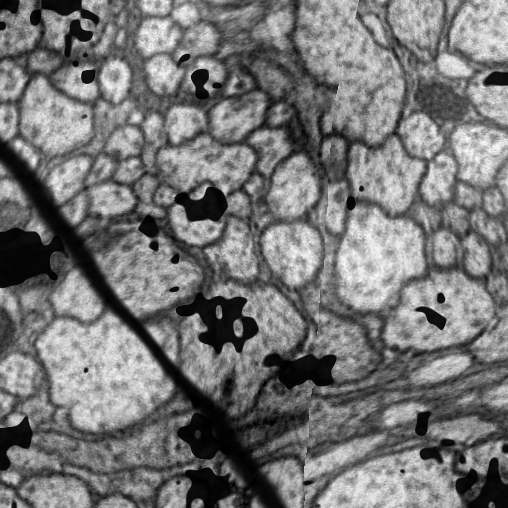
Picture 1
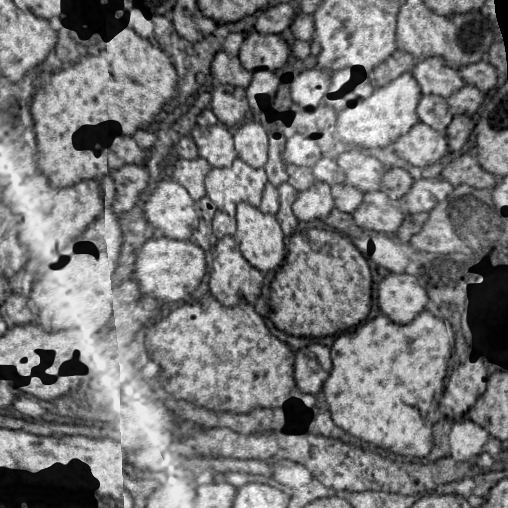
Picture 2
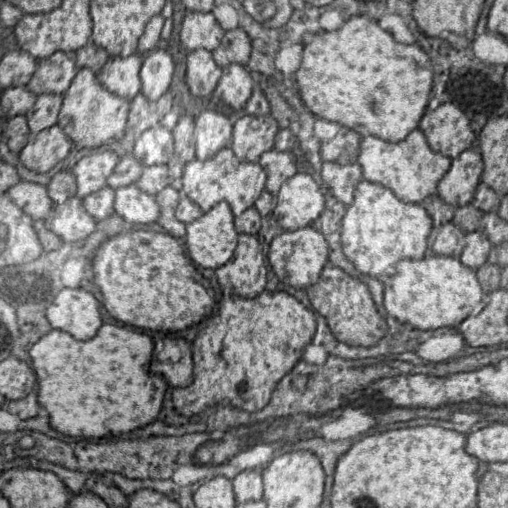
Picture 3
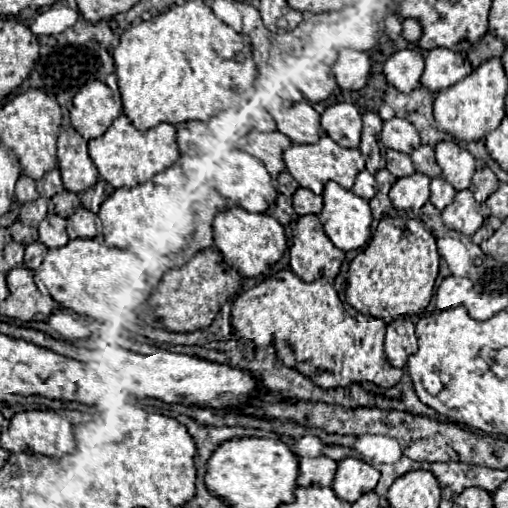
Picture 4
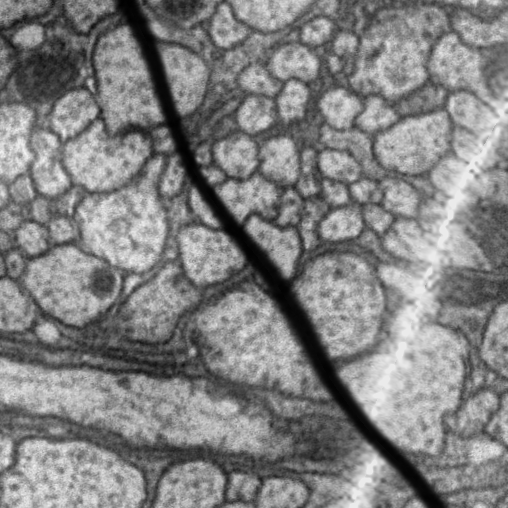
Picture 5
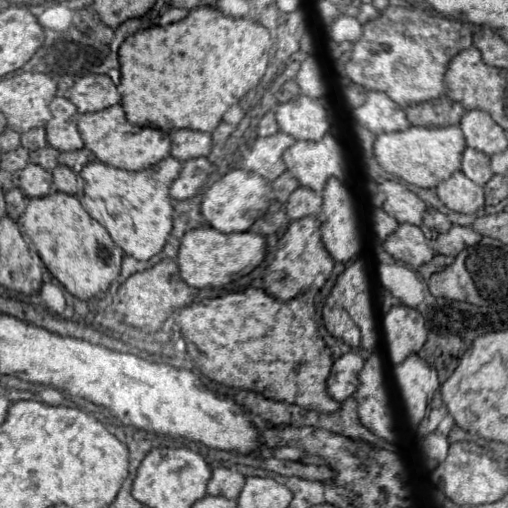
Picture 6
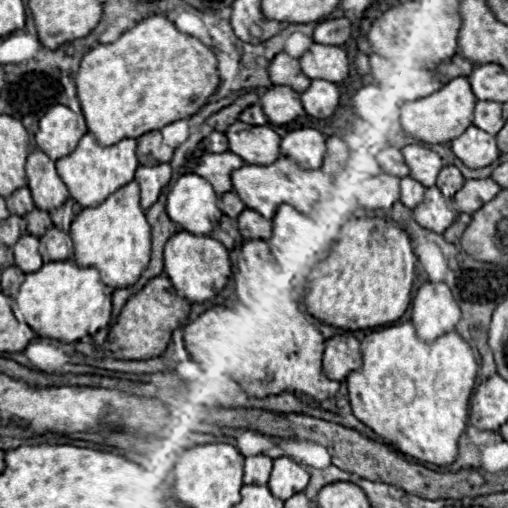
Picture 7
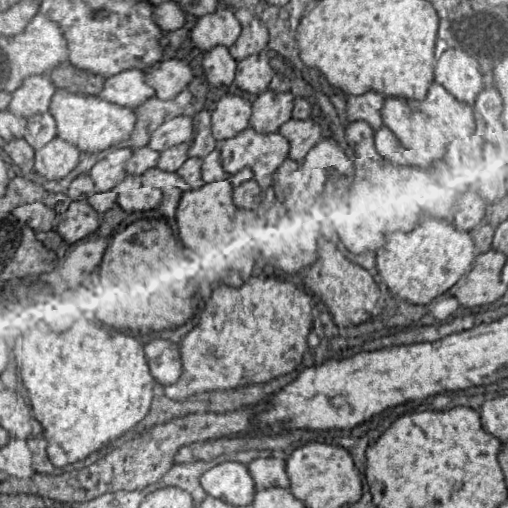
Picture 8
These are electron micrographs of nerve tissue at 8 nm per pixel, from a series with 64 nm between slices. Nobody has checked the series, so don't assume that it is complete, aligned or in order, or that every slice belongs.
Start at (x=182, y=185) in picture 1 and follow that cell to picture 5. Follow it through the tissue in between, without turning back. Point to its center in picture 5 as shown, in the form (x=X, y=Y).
(x=236, y=200)

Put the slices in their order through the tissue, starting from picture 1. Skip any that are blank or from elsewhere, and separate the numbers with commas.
1, 3, 7, 4, 2, 8, 6, 5

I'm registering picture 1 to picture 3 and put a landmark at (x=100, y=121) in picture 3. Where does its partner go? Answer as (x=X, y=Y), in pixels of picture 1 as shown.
(x=66, y=127)

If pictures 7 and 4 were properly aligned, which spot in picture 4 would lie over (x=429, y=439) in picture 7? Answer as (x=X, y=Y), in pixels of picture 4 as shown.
(x=491, y=411)

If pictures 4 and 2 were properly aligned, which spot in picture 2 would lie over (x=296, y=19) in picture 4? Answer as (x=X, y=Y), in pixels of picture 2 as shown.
(x=212, y=27)

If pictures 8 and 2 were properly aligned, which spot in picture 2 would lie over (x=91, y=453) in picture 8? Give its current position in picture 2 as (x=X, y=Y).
(x=392, y=447)

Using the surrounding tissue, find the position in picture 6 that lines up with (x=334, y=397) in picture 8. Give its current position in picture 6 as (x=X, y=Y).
(x=162, y=400)

